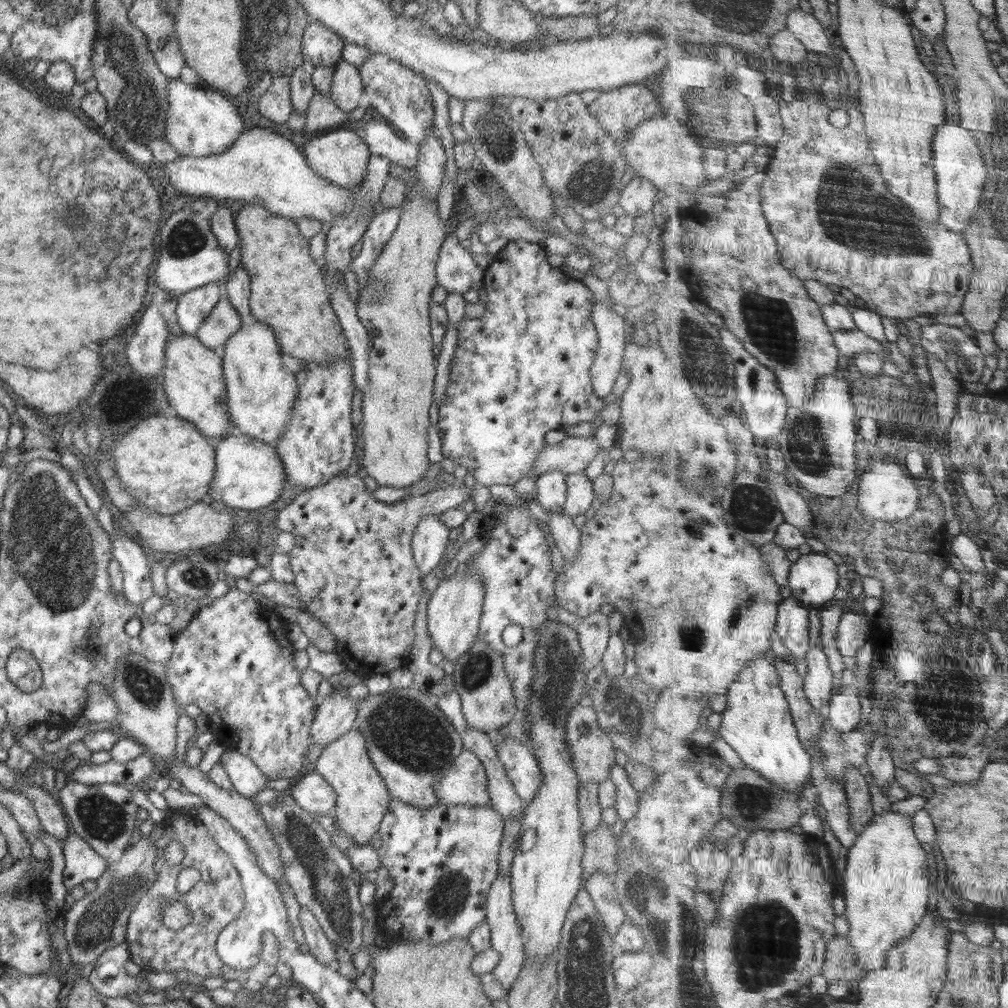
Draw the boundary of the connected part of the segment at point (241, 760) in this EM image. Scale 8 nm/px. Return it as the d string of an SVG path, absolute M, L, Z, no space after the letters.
M233 749L225 750L220 762L230 778L234 791L245 798L252 797L252 800L263 789L268 788L267 778L248 759Z

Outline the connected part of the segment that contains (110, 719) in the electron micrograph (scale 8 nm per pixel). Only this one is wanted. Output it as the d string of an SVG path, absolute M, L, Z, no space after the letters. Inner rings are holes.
M91 682L85 688L87 703L83 715L92 722L114 723L118 716L118 707L115 700L107 694L107 690L98 682ZM88 692L88 693L87 693Z

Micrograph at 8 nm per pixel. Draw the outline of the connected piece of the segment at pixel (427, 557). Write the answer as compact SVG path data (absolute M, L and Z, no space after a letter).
M440 515L425 516L418 524L411 540L414 560L422 576L434 570L449 543L449 529L445 528Z

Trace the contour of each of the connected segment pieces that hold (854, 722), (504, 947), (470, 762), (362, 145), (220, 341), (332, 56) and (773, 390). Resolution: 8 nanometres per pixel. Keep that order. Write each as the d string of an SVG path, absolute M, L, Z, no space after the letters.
M847 685L833 696L827 718L829 727L842 734L850 733L862 722L862 712L859 685Z
M498 875L498 878L492 882L487 894L485 916L485 919L490 925L491 947L499 954L498 964L491 973L503 988L505 998L507 992L511 989L511 986L516 982L525 960L527 960L525 946L523 945L521 937L521 928L519 927L516 915L513 911L510 878L511 876Z
M464 748L450 772L434 785L438 805L492 808L486 776L482 762Z
M345 128L314 137L304 145L303 155L318 176L337 184L340 188L355 189L366 176L368 159L372 154L368 145L355 131Z
M219 300L202 327L194 335L199 341L213 351L221 352L230 336L234 336L242 323L238 312L232 308L229 300Z
M318 20L303 32L303 56L310 59L314 67L334 67L341 59L344 46L345 40Z
M726 326L721 335L725 348L732 355L737 366L738 400L742 402L744 410L748 412L748 424L756 432L758 447L764 444L764 447L768 449L769 440L779 437L787 425L790 401L786 398L786 394L782 392L777 374L771 368L768 368L762 362L758 362L745 347L745 344Z

